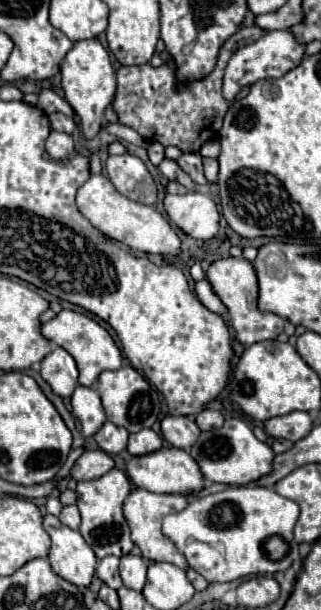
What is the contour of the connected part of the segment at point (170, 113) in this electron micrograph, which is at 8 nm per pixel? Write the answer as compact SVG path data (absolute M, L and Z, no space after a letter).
M257 26L241 28L235 32L219 50L219 58L215 70L201 80L189 80L183 86L177 80L177 72L163 64L153 68L151 64L141 66L121 66L117 70L117 94L113 100L113 110L119 114L119 122L131 126L147 142L159 142L163 146L177 146L181 152L199 152L203 146L203 132L215 126L215 134L221 130L221 122L229 104L221 94L223 72L233 54L233 50L253 44L265 34L265 30Z

